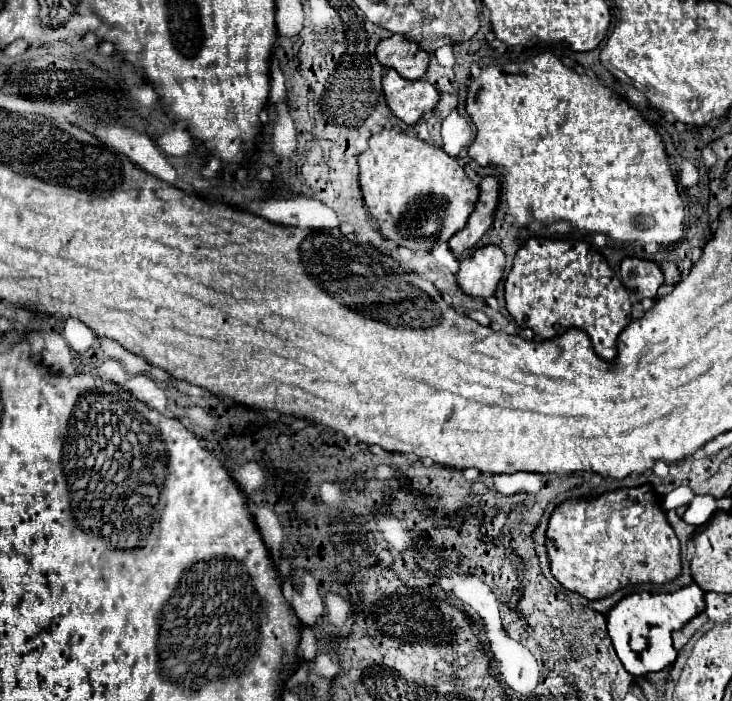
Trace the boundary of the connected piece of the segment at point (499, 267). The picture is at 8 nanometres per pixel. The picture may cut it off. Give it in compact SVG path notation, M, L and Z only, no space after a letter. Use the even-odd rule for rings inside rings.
M484 245L474 249L460 261L456 281L460 289L470 297L488 299L494 295L506 267L506 255L496 245Z

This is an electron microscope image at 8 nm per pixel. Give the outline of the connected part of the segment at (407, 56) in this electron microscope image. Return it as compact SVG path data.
M402 35L384 39L376 49L376 57L384 67L396 69L404 79L422 79L430 59L426 51L418 49L418 45L406 41Z

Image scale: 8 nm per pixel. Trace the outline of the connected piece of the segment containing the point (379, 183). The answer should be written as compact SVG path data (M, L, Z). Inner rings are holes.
M382 129L380 133L372 135L368 139L368 149L358 157L358 163L364 201L370 209L372 219L376 219L382 237L412 251L432 249L436 241L448 241L466 225L478 201L478 187L464 175L464 167L456 157L450 157L440 147L434 147L418 137L394 133L394 129ZM410 203L412 211L408 209ZM406 213L408 219L404 219ZM408 225L420 225L418 231L422 231L422 235L412 239L406 237Z

